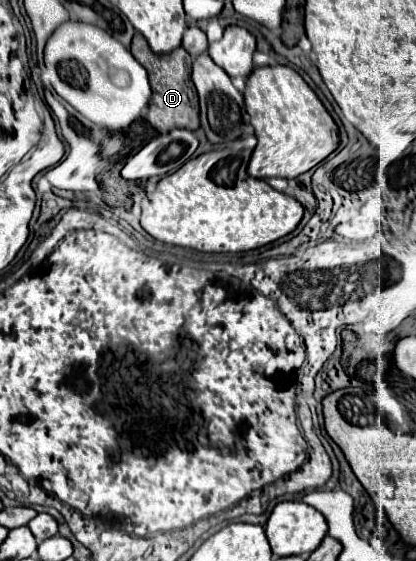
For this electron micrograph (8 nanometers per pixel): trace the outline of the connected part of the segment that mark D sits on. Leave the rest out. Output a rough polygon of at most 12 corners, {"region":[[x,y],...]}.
{"region":[[136,33],[132,55],[150,75],[146,121],[168,133],[200,127],[190,55],[156,55]]}

